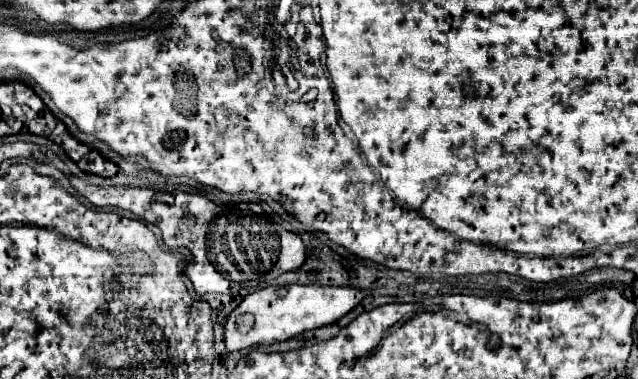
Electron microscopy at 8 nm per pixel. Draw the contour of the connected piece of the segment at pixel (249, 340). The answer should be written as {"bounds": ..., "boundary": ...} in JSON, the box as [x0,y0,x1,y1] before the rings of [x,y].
{"bounds":[224,284,368,352],"boundary":[[[290,284],[268,286],[264,290],[248,294],[242,304],[228,316],[224,328],[224,342],[228,352],[244,350],[258,344],[274,344],[288,340],[306,330],[316,330],[340,320],[352,308],[356,308],[368,290],[352,286],[320,286],[320,284]]]}

